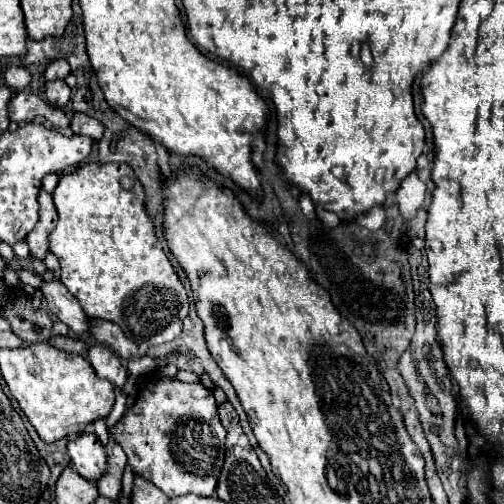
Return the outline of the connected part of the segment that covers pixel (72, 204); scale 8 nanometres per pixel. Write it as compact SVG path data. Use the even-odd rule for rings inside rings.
M83 164L75 172L59 178L53 192L59 222L49 236L51 252L59 260L61 282L81 302L89 318L115 322L127 338L137 344L165 344L179 336L181 324L189 310L189 296L175 274L163 246L159 244L153 224L145 212L143 188L129 164Z

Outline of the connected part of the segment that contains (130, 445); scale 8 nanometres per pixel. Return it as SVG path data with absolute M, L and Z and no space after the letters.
M147 376L141 382L141 388L137 390L137 400L133 408L109 430L109 436L125 450L133 472L153 482L169 498L177 498L183 494L199 494L199 496L215 494L217 476L225 460L227 430L217 418L217 402L207 388L199 384L187 384L177 378Z

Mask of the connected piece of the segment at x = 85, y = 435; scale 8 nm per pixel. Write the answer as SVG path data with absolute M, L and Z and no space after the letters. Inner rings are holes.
M81 432L79 436L73 436L67 444L67 452L75 470L89 482L97 482L107 468L105 448L91 432Z

